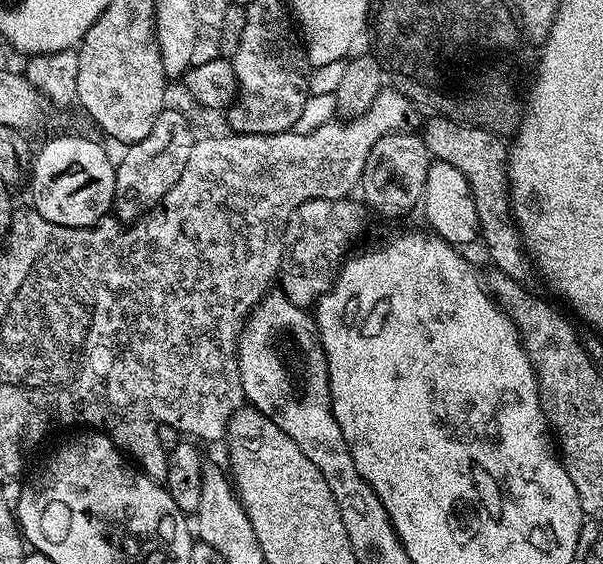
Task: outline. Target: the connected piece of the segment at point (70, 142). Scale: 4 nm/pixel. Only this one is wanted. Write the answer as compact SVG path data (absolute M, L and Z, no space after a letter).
M63 134L38 147L29 167L33 209L62 226L93 226L108 217L115 200L116 163L91 138Z

